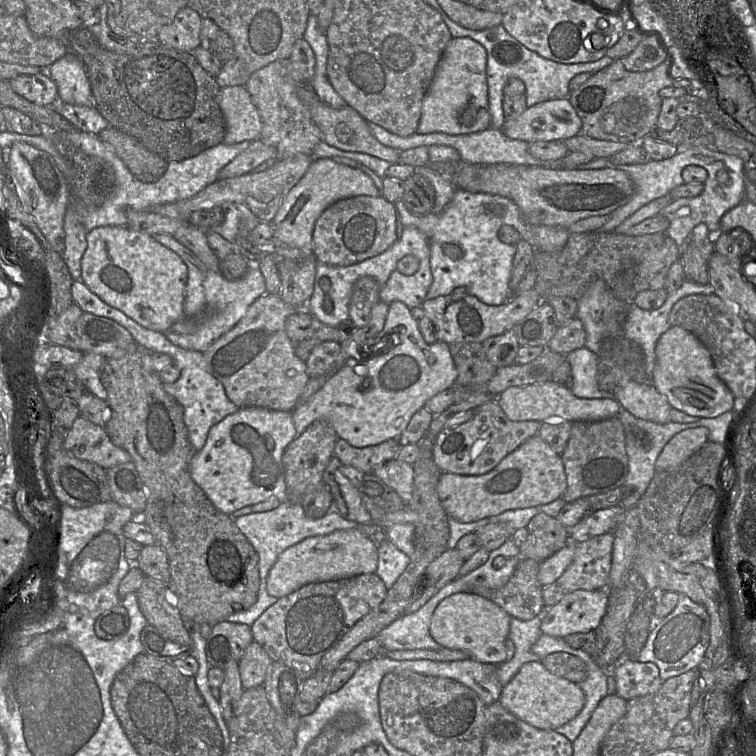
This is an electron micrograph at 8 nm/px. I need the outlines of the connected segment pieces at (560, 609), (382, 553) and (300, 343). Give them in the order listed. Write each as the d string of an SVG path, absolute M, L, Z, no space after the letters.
M607 589L573 591L548 607L541 631L552 637L565 638L573 633L597 630L607 605Z
M386 537L377 543L378 565L376 574L382 579L385 587L389 589L407 568L411 559Z
M299 309L287 318L285 331L295 354L305 363L311 351L322 342L342 343L347 338L345 333L322 323L306 309Z

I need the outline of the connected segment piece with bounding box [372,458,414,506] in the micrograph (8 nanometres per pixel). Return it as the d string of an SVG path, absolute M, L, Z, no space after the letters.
M395 458L377 466L372 474L395 490L401 497L404 506L410 502L414 482L413 465Z

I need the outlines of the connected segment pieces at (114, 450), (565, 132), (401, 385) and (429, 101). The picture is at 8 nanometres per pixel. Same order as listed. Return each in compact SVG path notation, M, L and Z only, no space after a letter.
M79 415L64 439L64 449L76 458L104 469L131 461L130 454L110 440L105 428Z
M567 97L528 107L517 118L505 121L501 130L511 139L528 143L563 141L582 132L582 120Z
M393 301L388 305L383 330L375 336L375 340L376 342L384 341L378 349L384 348L388 351L366 357L371 354L371 352L365 352L370 346L367 342L358 352L358 354L363 352L361 359L349 359L345 365L329 376L320 390L307 401L299 402L293 409L292 419L297 435L304 432L313 422L325 420L333 427L338 438L357 448L377 445L388 439L398 439L413 414L430 398L450 388L458 375L449 345L439 340L432 344L426 343L410 308L400 301Z
M452 37L425 95L418 134L471 134L491 127L487 83L487 52L470 37Z

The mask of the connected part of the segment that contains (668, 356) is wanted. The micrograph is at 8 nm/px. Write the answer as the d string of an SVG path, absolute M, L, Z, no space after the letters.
M671 326L659 338L655 352L651 383L668 399L672 408L691 416L715 418L738 407L737 399L719 378L707 347L685 328Z

